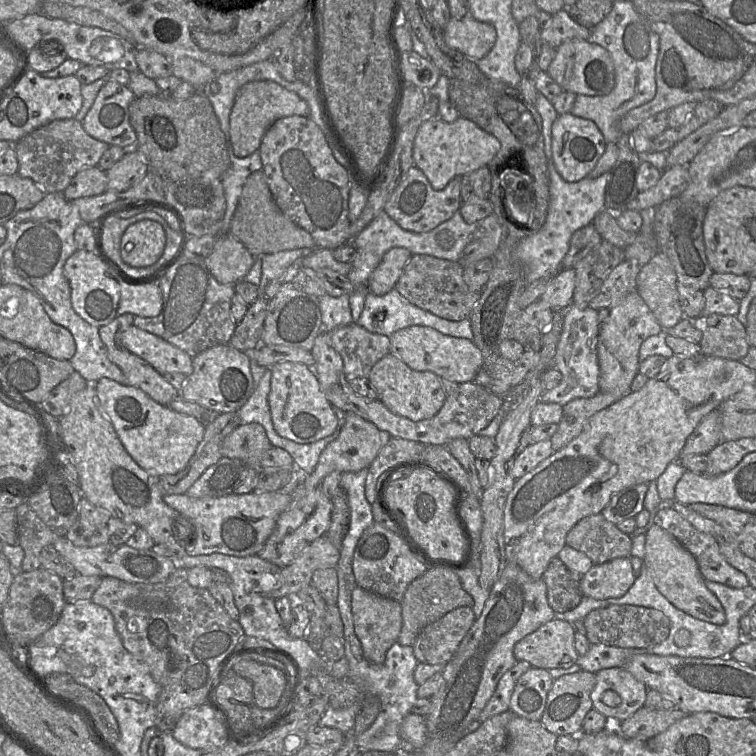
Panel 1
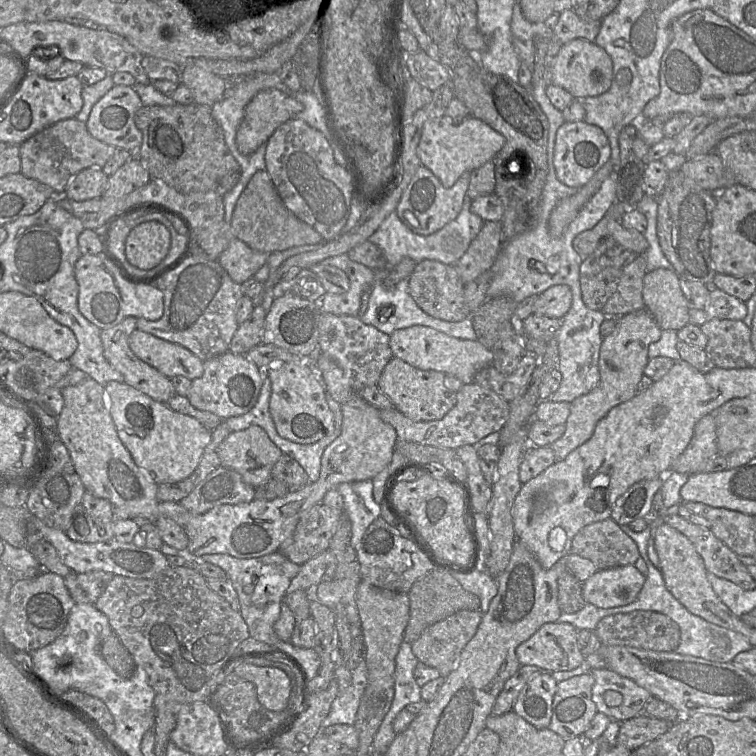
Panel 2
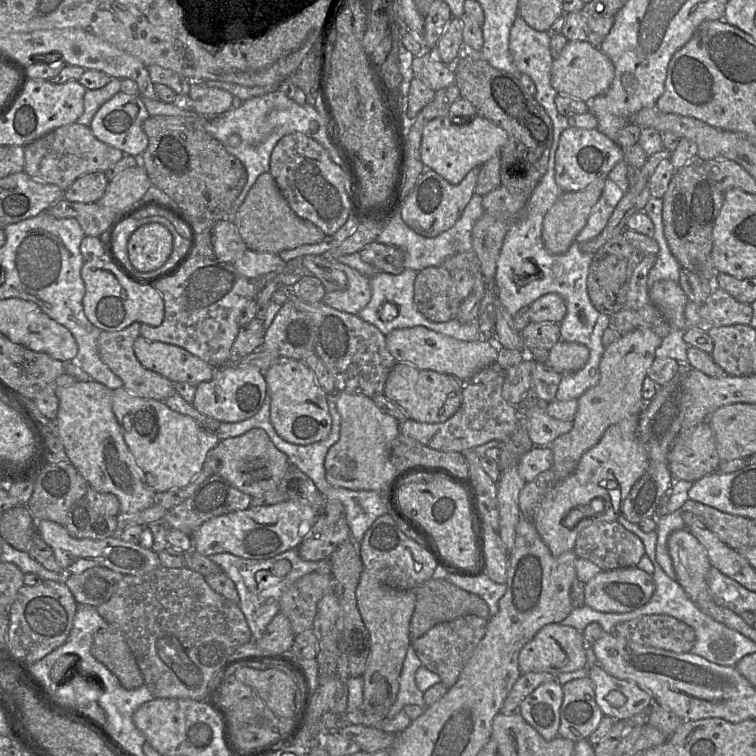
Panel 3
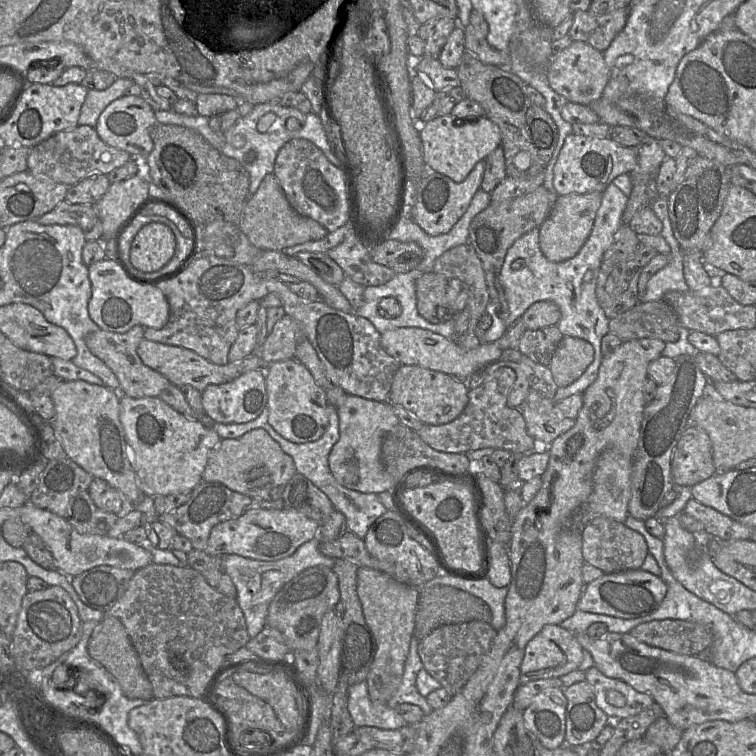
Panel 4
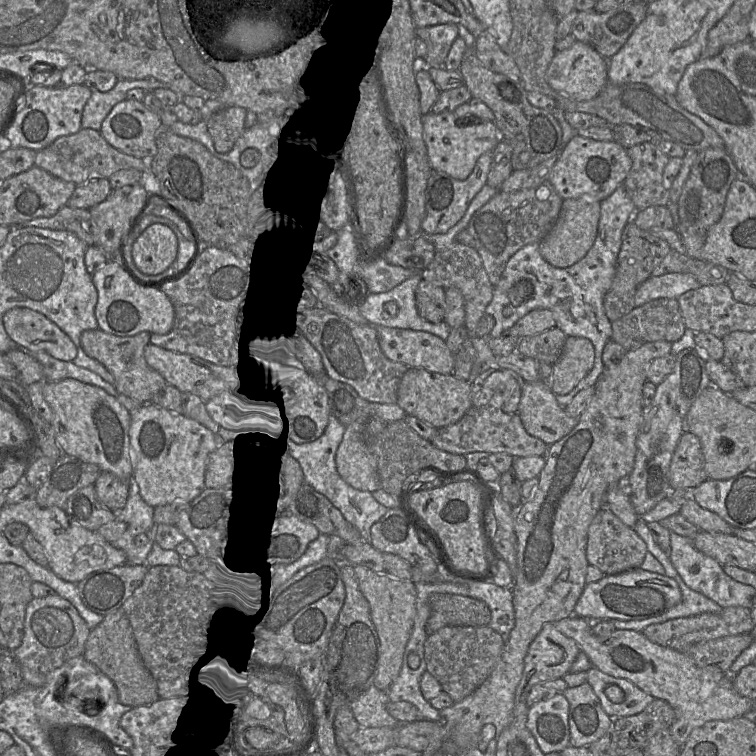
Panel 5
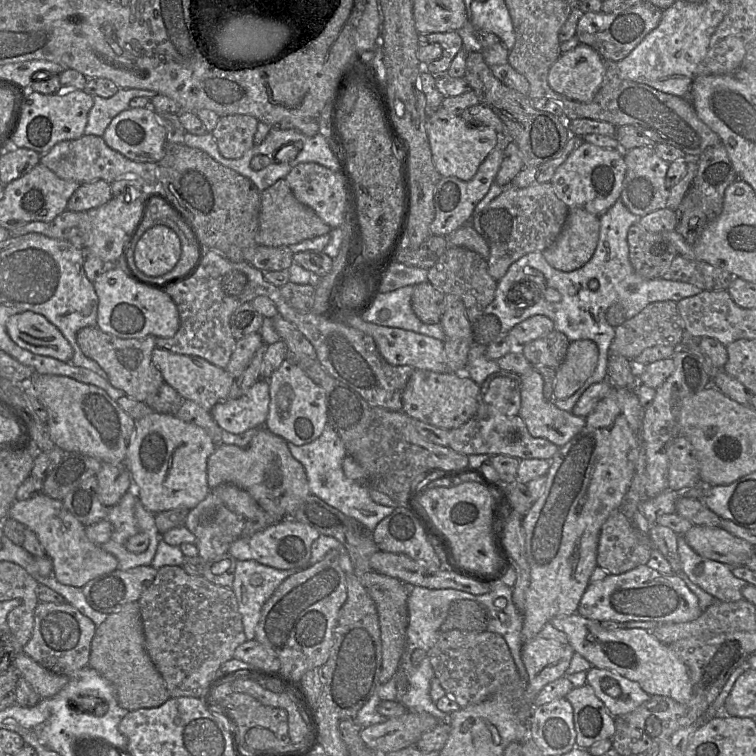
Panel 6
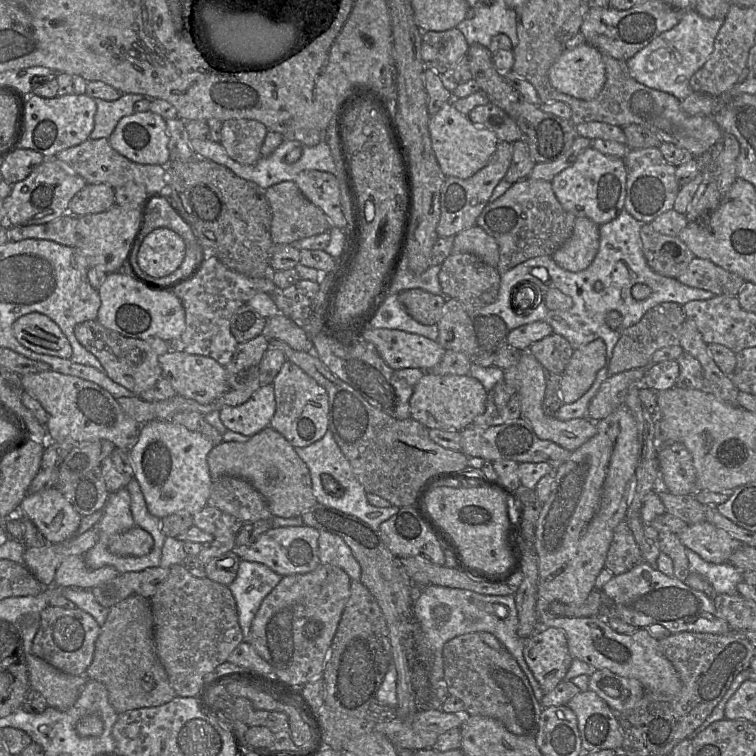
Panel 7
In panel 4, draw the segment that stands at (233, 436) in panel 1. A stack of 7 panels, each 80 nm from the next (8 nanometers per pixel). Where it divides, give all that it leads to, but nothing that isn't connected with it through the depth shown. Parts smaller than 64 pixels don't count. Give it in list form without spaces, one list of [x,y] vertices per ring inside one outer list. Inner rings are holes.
[[[253,429],[239,438],[221,439],[212,450],[202,481],[220,483],[232,491],[273,501],[282,498],[284,488],[297,473],[294,461],[265,429]]]

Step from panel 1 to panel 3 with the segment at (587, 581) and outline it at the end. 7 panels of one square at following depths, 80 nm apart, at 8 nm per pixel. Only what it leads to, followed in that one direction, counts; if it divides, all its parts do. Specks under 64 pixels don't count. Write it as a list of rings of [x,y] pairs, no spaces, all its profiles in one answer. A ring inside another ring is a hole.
[[[638,567],[601,571],[584,587],[586,606],[600,612],[631,612],[649,602],[655,591],[652,575]]]

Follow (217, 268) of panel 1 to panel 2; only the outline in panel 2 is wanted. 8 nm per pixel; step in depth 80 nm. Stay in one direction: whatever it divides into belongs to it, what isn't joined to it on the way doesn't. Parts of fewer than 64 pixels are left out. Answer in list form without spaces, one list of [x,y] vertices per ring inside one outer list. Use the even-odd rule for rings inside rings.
[[[233,238],[217,261],[234,282],[241,284],[266,264],[269,254],[253,250],[243,241]]]

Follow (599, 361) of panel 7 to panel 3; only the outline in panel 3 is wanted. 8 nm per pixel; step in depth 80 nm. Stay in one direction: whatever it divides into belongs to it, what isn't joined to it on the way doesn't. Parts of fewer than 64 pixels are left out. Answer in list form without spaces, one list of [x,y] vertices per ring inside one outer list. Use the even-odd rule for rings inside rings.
[[[559,340],[551,348],[546,364],[560,374],[575,372],[585,366],[589,356],[590,350],[587,346]]]

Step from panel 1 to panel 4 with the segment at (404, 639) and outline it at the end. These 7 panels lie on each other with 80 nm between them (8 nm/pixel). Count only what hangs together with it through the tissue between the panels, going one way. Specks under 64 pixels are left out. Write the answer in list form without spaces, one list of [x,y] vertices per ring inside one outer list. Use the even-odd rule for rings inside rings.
[[[448,585],[419,587],[419,601],[415,617],[414,637],[422,640],[443,625],[461,624],[471,621],[491,622],[491,610],[480,598]]]

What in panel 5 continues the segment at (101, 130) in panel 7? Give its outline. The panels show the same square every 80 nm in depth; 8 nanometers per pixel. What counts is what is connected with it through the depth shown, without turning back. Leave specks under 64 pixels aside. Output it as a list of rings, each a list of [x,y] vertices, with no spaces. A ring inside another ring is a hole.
[[[154,78],[141,80],[119,79],[116,85],[107,92],[92,91],[87,101],[81,119],[82,128],[100,131],[102,123],[112,108],[127,99],[127,93],[134,88],[144,91],[154,91],[157,88],[168,88],[168,85]]]

